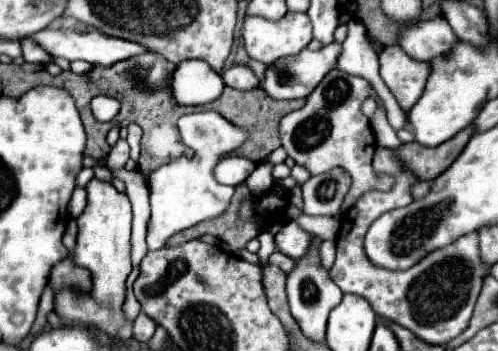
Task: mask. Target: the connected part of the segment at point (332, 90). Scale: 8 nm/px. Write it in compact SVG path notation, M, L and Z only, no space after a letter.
M335 68L319 82L317 90L307 96L305 106L301 110L289 112L285 118L281 118L279 124L281 146L285 148L287 156L291 156L299 166L307 168L313 176L329 172L335 166L345 168L351 174L353 184L342 204L344 211L348 211L361 194L373 188L389 190L393 186L391 176L377 176L371 168L371 160L375 154L375 136L367 116L363 116L361 112L361 104L369 94L371 86L365 78L351 76Z

